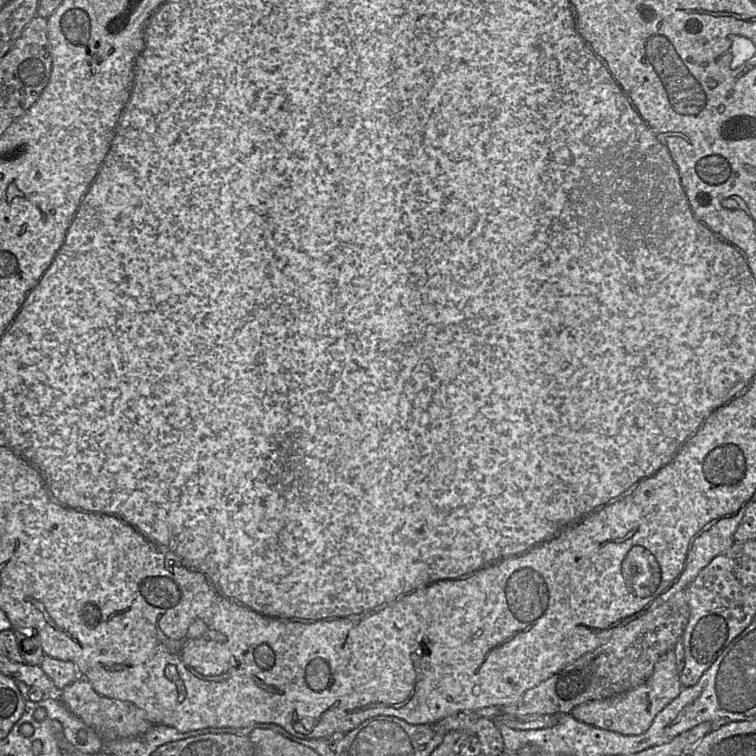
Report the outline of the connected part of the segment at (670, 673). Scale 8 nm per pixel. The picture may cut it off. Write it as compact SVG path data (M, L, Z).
M669 650L657 661L652 675L644 684L611 698L580 704L569 714L576 720L597 728L625 735L639 735L650 727L656 715L680 694L682 688L675 663L675 652Z

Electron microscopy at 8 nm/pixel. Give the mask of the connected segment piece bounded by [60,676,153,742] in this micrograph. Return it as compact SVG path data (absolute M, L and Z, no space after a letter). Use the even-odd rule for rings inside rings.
M79 676L60 692L60 699L75 716L90 726L103 742L137 737L153 726L144 717L143 711L130 703L98 694L89 681Z

